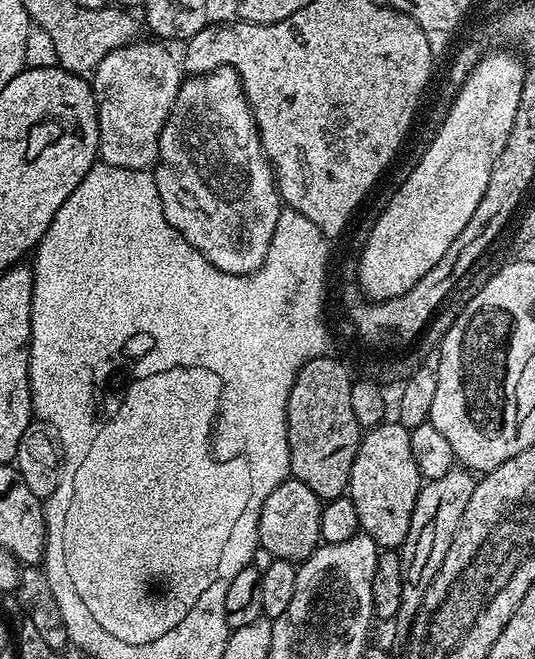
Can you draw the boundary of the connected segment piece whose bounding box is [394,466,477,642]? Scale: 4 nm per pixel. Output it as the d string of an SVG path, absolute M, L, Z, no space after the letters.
M454 466L442 474L442 478L420 485L420 493L410 514L410 530L398 549L402 566L402 606L398 606L394 627L400 642L407 641L414 618L422 606L422 598L426 598L430 582L434 582L438 570L442 570L442 558L446 558L446 550L450 550L456 527L462 522L462 514L470 502L470 494L476 489L476 481L477 477L469 469Z

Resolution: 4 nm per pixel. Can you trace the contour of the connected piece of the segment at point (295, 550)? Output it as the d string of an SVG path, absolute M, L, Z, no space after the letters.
M295 478L283 480L277 488L270 490L270 498L262 502L262 514L258 522L259 547L270 550L270 554L278 560L302 562L322 543L321 507L322 501L316 497L314 490L310 490L310 486L306 486L306 482Z

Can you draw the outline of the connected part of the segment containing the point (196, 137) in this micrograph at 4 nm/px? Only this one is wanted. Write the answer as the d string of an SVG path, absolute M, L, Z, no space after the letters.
M215 68L212 72L192 74L181 83L178 98L162 126L160 158L155 165L154 175L158 186L158 198L162 198L162 214L166 214L166 222L170 222L170 226L174 226L174 230L178 230L178 234L182 234L182 238L186 238L186 242L190 242L190 246L194 246L209 262L218 266L218 270L235 276L248 276L263 266L266 254L270 250L270 242L276 233L282 201L280 199L280 189L276 187L276 173L268 162L268 156L265 154L260 141L252 108L248 104L242 82L233 68Z

